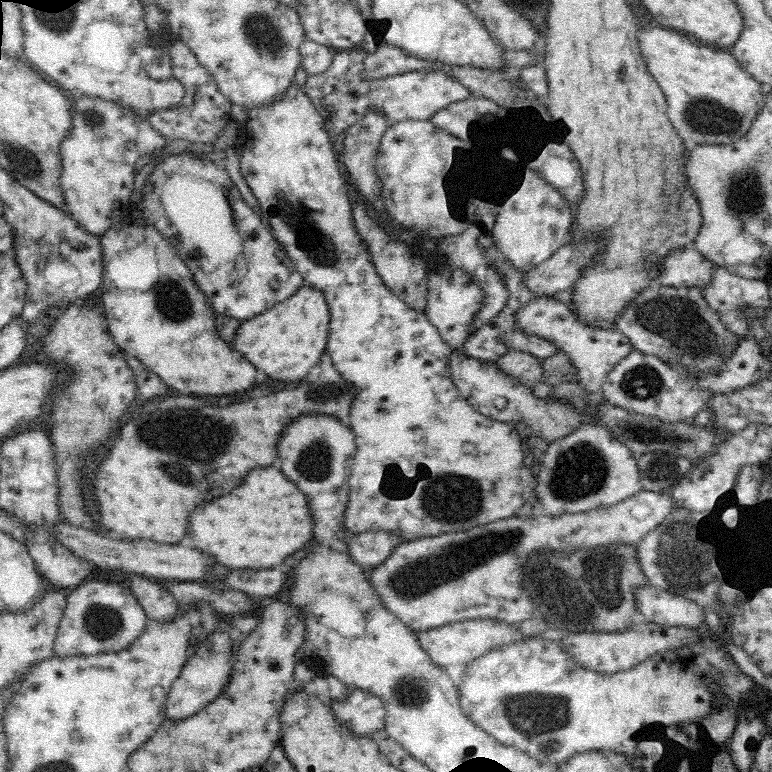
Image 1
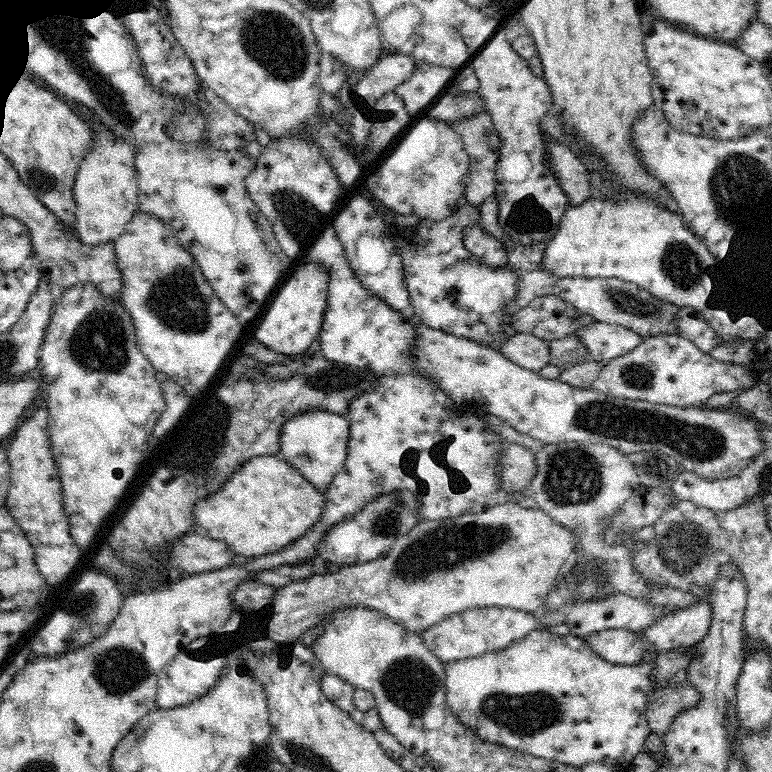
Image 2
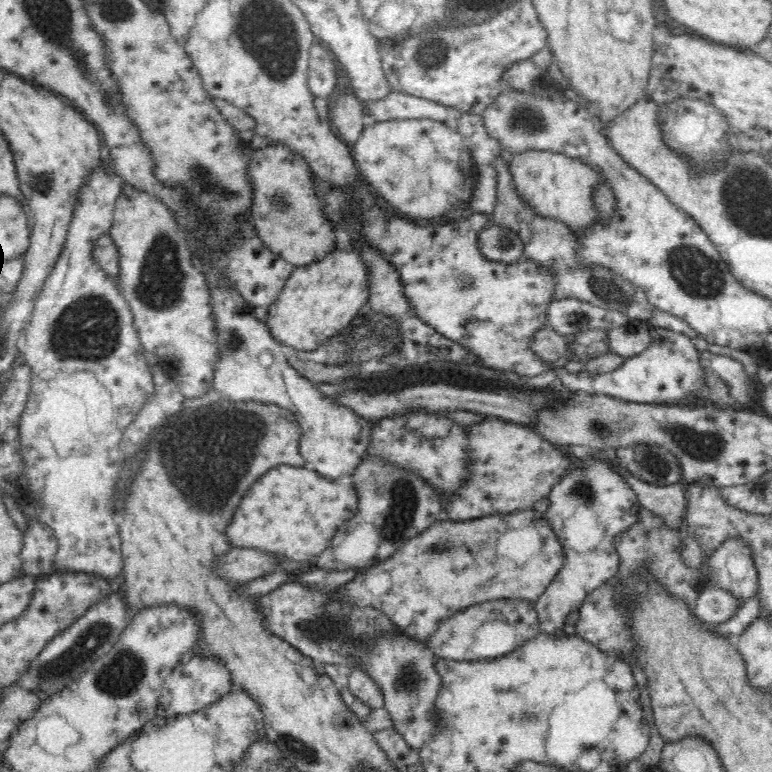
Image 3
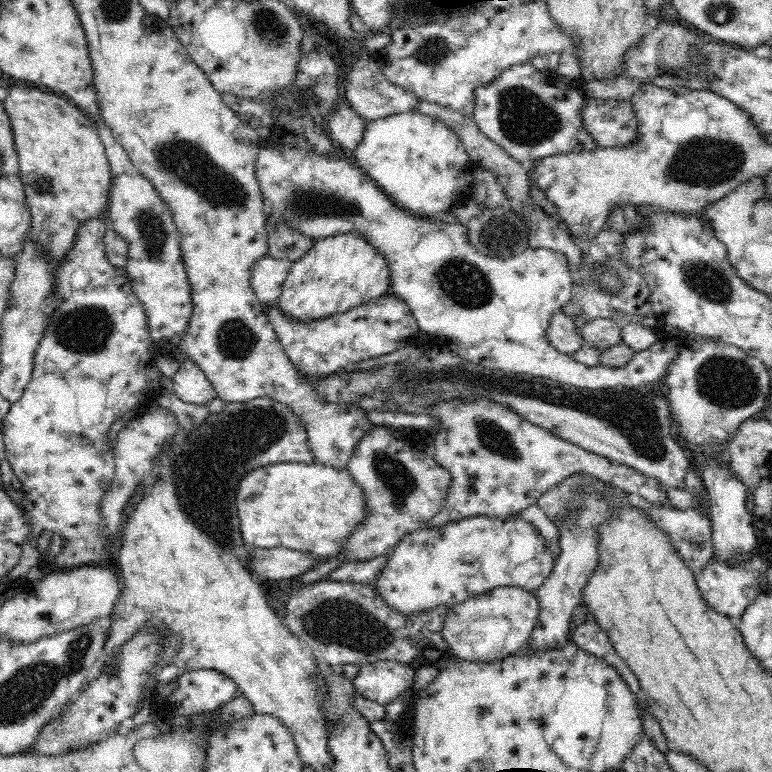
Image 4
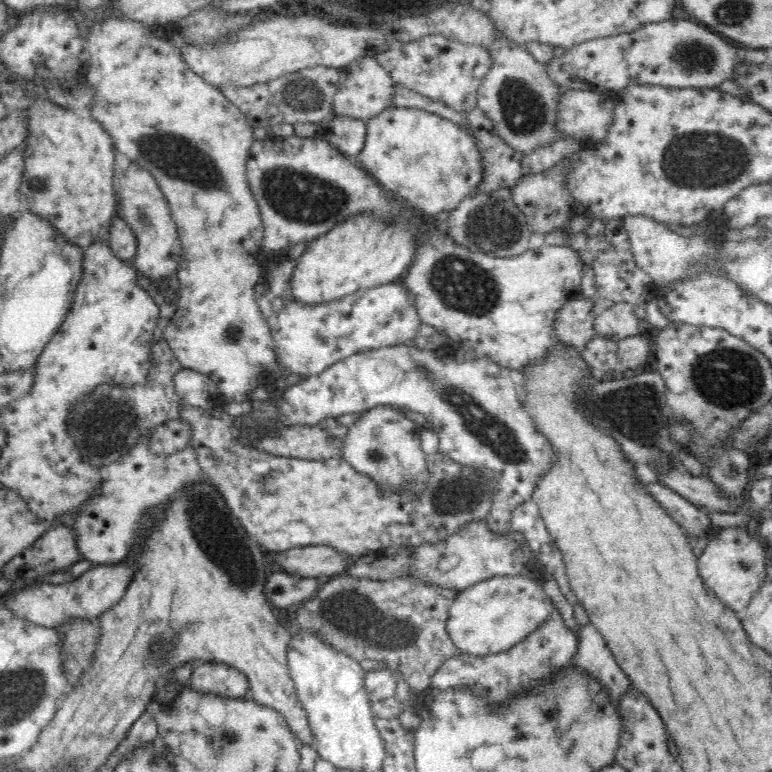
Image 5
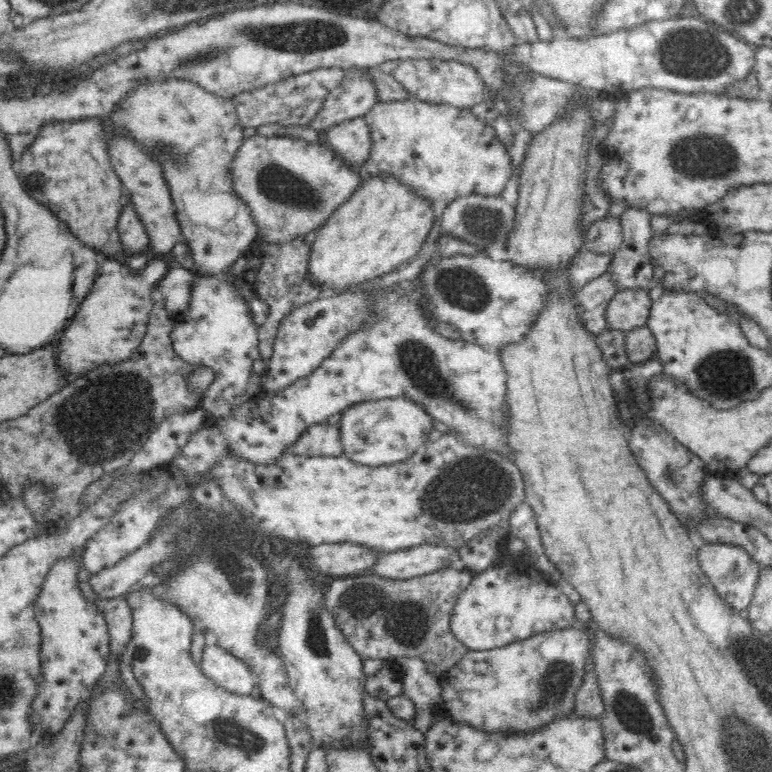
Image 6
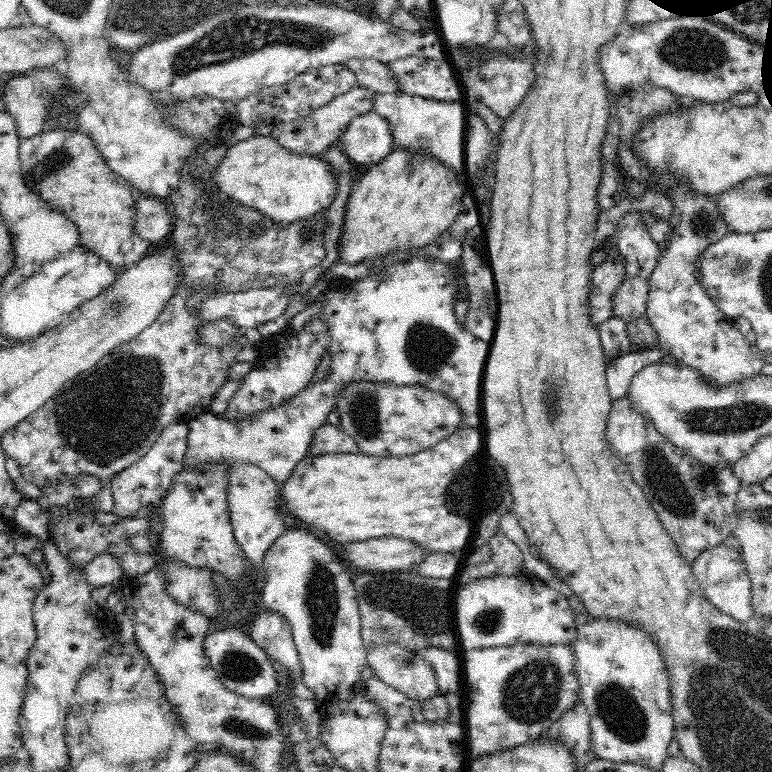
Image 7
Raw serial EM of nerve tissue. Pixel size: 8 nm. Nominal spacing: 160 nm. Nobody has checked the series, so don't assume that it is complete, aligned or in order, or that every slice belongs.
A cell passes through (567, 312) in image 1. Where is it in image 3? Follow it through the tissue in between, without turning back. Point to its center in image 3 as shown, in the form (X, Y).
(633, 339)

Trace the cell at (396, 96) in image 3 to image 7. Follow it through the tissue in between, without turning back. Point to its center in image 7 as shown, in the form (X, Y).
(313, 135)

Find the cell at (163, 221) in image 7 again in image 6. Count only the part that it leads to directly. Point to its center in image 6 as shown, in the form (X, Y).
(134, 238)

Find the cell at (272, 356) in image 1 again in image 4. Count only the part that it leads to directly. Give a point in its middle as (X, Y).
(342, 272)

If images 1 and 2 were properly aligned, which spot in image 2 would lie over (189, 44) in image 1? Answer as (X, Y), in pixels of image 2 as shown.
(197, 51)

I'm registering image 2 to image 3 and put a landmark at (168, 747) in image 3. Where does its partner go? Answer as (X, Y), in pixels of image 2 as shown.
(160, 741)

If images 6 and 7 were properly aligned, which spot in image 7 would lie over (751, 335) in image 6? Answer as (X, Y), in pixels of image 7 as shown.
(746, 335)

